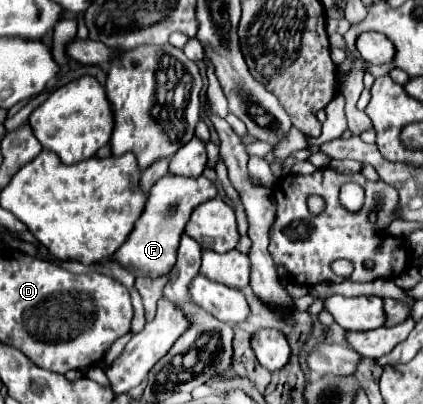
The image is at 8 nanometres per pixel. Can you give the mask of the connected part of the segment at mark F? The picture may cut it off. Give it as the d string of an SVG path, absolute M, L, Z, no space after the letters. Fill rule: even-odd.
M165 174L155 182L151 188L151 194L147 198L145 210L141 218L135 222L133 232L127 236L123 246L115 252L115 260L119 260L133 276L165 276L175 266L179 240L183 234L183 226L187 224L187 218L191 216L191 210L207 200L213 200L217 196L217 186L207 180L205 176L197 178L185 178L175 174Z

